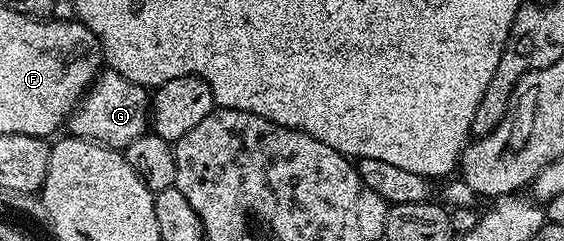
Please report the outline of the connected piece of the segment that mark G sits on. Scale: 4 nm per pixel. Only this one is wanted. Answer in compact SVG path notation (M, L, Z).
M100 71L94 84L87 89L79 105L68 116L66 127L70 135L79 136L82 140L94 140L96 144L105 144L108 148L122 149L148 131L148 89L129 82L116 72Z

